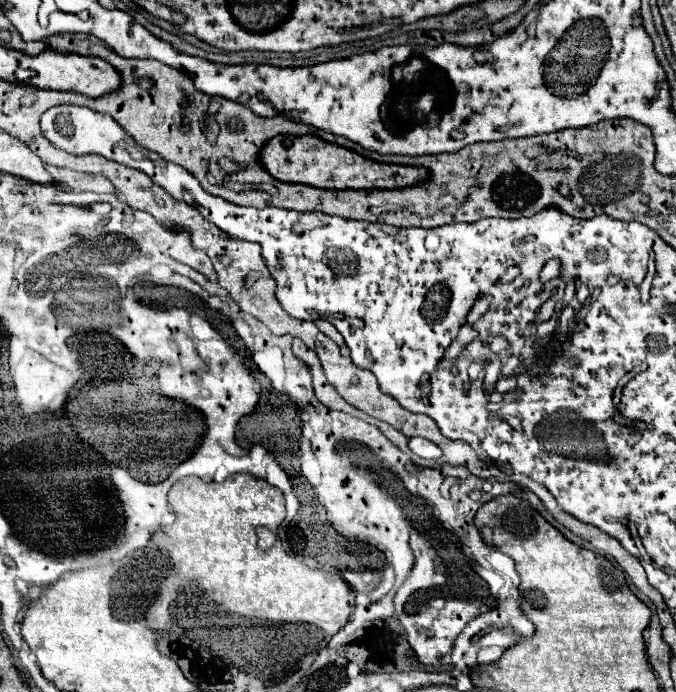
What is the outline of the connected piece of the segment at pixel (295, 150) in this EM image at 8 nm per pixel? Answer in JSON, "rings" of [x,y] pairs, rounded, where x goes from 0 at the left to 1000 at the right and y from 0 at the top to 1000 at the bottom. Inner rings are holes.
{"rings":[[[407,197],[386,214],[386,240],[416,263],[439,263],[466,272],[599,272],[608,266],[620,266],[632,260],[629,243],[614,240],[587,240],[587,237],[564,237],[546,228],[531,225],[522,217],[513,217],[499,208],[487,208],[469,197]]]}

